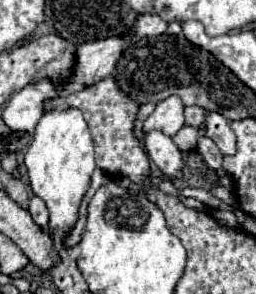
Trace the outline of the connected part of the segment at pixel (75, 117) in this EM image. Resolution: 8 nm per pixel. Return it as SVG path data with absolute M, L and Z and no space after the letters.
M74 107L64 111L48 111L36 125L36 133L24 155L24 163L34 195L38 195L48 207L50 229L68 233L78 219L78 207L88 189L92 171L96 169L94 145L82 111Z

